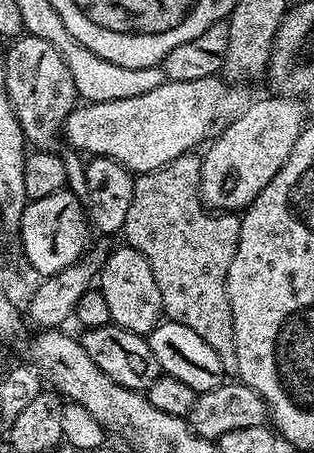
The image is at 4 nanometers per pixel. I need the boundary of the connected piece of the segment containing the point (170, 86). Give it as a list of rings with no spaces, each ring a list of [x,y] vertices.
[[[219,76],[184,82],[164,81],[156,89],[138,97],[75,106],[65,119],[64,137],[66,135],[67,141],[76,150],[83,151],[86,157],[114,159],[131,173],[158,171],[176,161],[176,157],[193,152],[197,143],[205,144],[215,134],[216,129],[226,127],[239,116],[250,104],[250,97],[247,97],[245,91],[247,90],[243,86],[226,82]]]

